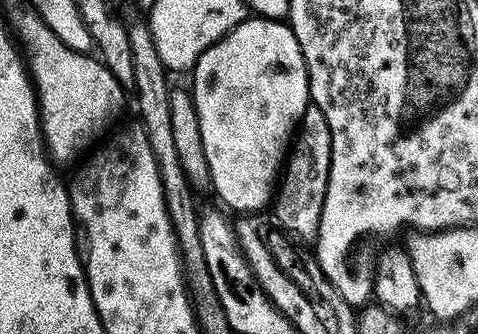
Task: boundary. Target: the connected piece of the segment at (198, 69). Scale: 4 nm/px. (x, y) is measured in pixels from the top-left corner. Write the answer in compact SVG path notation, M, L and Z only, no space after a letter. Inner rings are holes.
M260 16L246 17L234 30L217 41L191 71L193 103L199 112L199 132L203 136L203 152L207 152L207 168L212 193L217 193L233 210L252 215L268 207L275 198L275 187L282 173L287 151L303 112L311 104L309 73L295 40L293 29L284 21Z

